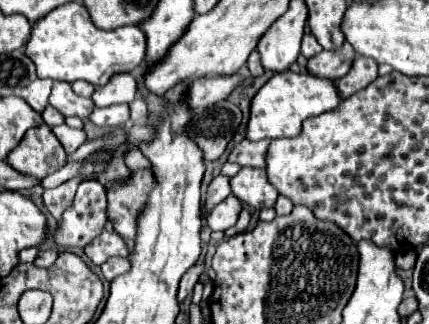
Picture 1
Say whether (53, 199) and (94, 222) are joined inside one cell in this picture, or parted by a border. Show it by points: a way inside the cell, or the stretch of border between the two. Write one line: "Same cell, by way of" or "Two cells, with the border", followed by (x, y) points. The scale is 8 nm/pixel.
Two cells, with the border (58, 221), (61, 218), (63, 211), (71, 206), (72, 200), (76, 195), (79, 183), (83, 182)

